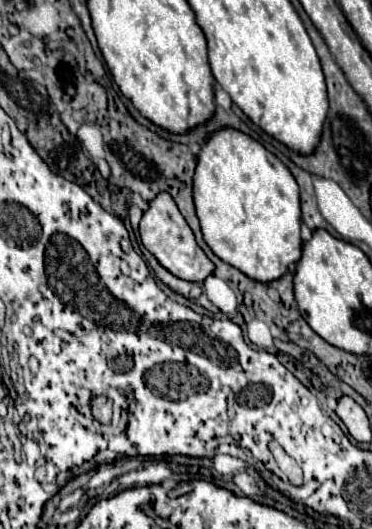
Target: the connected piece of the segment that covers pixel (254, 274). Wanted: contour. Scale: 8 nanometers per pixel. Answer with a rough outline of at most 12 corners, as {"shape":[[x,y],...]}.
{"shape":[[251,137],[201,147],[205,243],[259,283],[301,259],[299,187]]}

